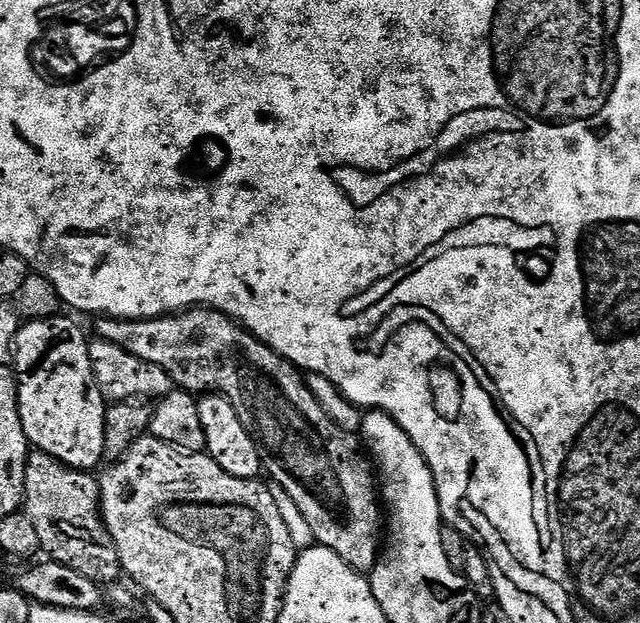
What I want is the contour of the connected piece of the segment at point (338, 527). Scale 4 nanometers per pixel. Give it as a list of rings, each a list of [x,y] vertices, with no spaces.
[[[195,307],[162,319],[110,319],[96,320],[96,338],[120,349],[127,349],[142,361],[159,365],[173,379],[180,390],[190,393],[221,395],[239,413],[239,421],[251,433],[261,454],[261,466],[282,487],[303,512],[307,525],[311,525],[314,540],[320,546],[334,551],[358,573],[372,572],[383,550],[383,507],[379,502],[379,479],[374,464],[367,454],[362,440],[354,432],[344,431],[329,416],[313,396],[306,376],[292,363],[288,363],[275,349],[259,341],[235,319],[229,319],[221,311],[207,307]]]

